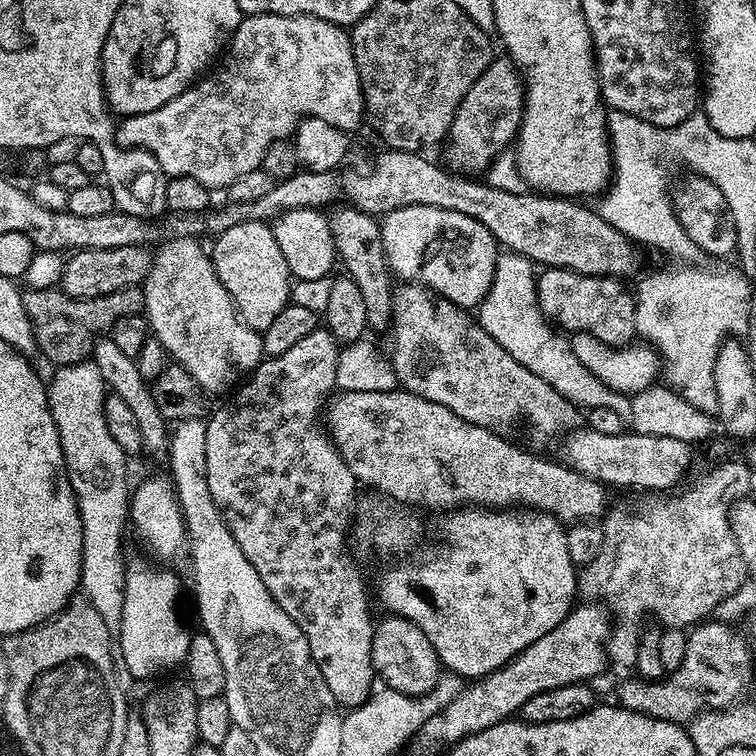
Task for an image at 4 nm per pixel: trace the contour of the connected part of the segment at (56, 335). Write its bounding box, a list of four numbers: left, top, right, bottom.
[22,286,144,366]

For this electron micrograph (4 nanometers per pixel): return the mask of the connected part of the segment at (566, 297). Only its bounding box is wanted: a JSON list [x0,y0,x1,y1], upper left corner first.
[536,268,636,346]

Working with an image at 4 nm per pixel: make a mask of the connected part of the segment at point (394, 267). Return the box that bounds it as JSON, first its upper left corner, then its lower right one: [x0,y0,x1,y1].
[380,206,498,310]

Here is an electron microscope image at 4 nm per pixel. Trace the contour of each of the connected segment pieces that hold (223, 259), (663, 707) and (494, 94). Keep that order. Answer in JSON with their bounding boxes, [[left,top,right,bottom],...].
[[210,221,294,334],[615,622,752,725],[446,58,524,174]]

